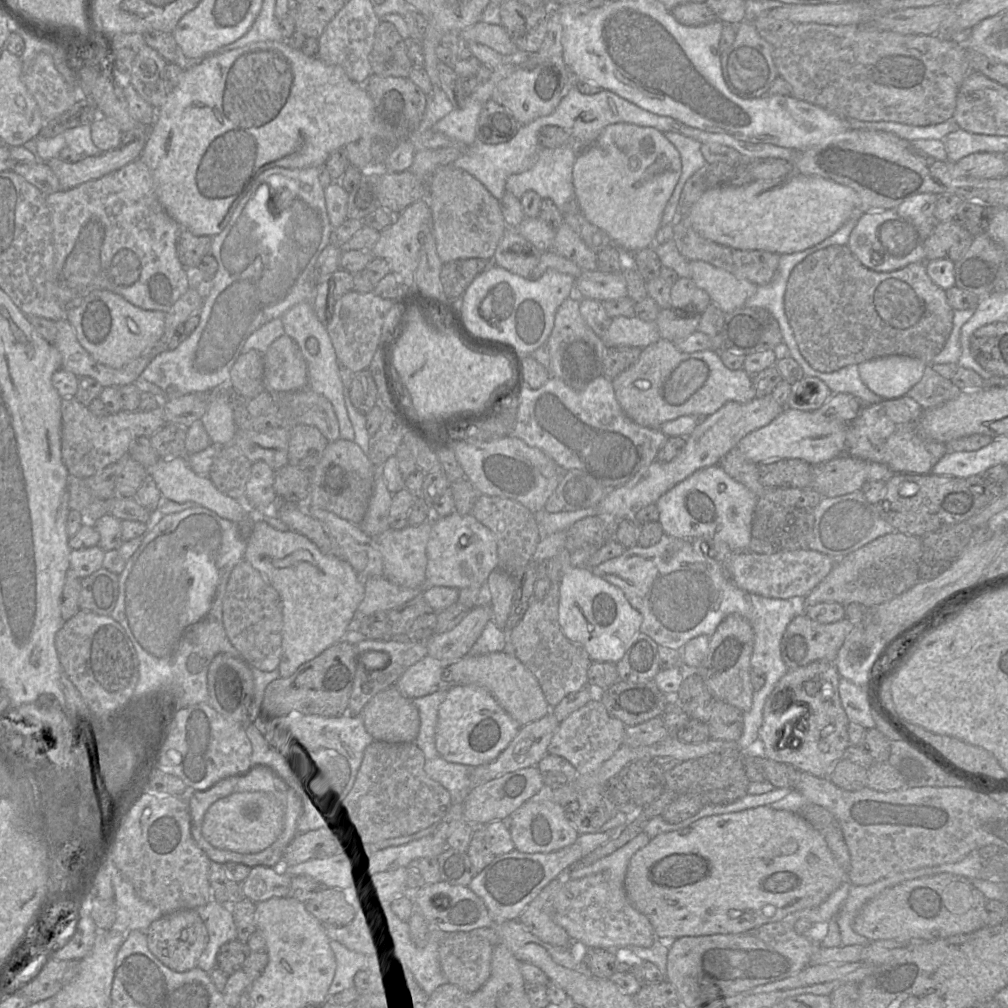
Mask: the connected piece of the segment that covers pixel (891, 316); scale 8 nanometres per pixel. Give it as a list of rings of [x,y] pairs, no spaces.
[[[847,245],[831,246],[817,250],[796,265],[789,279],[785,308],[801,355],[813,369],[821,372],[834,372],[848,365],[858,365],[888,355],[910,356],[930,364],[933,358],[945,347],[953,329],[954,309],[947,301],[946,291],[937,286],[928,276],[925,263],[911,263],[898,270],[877,272],[865,267]]]

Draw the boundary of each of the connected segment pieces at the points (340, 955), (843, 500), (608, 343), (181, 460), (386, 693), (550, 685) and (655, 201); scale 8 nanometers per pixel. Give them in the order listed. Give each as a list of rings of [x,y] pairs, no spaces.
[[[329,940],[329,946],[333,951],[336,969],[332,982],[328,988],[328,994],[334,995],[354,986],[353,977],[365,968],[364,954],[352,951],[335,940]]]
[[[858,490],[841,496],[822,498],[814,510],[814,523],[807,539],[807,547],[838,561],[871,541],[894,532],[897,532],[896,528],[883,519],[875,505]]]
[[[618,316],[611,319],[601,340],[607,348],[629,346],[643,349],[660,338],[655,322],[645,322],[636,316]]]
[[[176,456],[169,459],[162,459],[149,471],[161,495],[176,503],[194,502],[200,507],[215,512],[218,516],[230,520],[233,523],[243,521],[249,515],[250,509],[241,500],[232,499],[214,486],[208,477],[197,475],[190,467],[185,456]]]
[[[394,685],[377,693],[363,708],[361,717],[375,741],[413,743],[419,733],[418,709]]]
[[[551,584],[542,600],[532,598],[523,618],[508,634],[516,658],[537,679],[550,710],[569,694],[588,686],[587,674],[592,663],[584,647],[563,634],[558,621],[559,599],[559,585]]]
[[[628,123],[612,124],[596,141],[580,153],[573,164],[572,183],[578,207],[583,216],[603,230],[620,249],[635,252],[655,245],[664,209],[681,174],[680,155],[659,130]]]

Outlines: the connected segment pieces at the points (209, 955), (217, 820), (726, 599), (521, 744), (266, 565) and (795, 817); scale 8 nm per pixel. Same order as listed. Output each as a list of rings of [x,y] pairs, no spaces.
[[[212,899],[195,910],[204,921],[209,936],[197,967],[209,972],[216,966],[216,956],[220,947],[237,939],[237,930],[229,905],[221,904]]]
[[[262,791],[234,792],[212,803],[204,814],[202,835],[215,848],[241,854],[269,847],[283,829],[284,810],[278,799]]]
[[[663,535],[656,545],[649,548],[642,548],[637,545],[626,549],[619,557],[594,567],[591,572],[622,590],[630,605],[643,617],[640,631],[649,636],[659,646],[682,652],[685,645],[696,637],[708,636],[710,639],[718,625],[730,614],[740,614],[751,623],[755,637],[750,667],[753,670],[763,672],[765,684],[759,691],[753,693],[753,705],[749,712],[744,713],[743,734],[737,743],[743,753],[756,752],[766,700],[779,680],[788,671],[781,655],[782,638],[789,623],[796,616],[806,612],[806,601],[804,601],[804,597],[799,596],[792,599],[768,598],[739,588],[727,576],[720,562],[702,553],[701,543],[706,543],[708,548],[711,549],[710,544],[703,539],[683,540]]]
[[[549,713],[542,719],[521,726],[515,738],[494,761],[473,768],[470,774],[472,785],[476,787],[507,773],[523,768],[536,767],[541,759],[548,754],[548,746],[560,722],[553,714]]]
[[[257,515],[244,559],[278,592],[282,602],[282,655],[278,670],[283,678],[344,639],[365,593],[364,579],[347,560],[325,555],[306,536],[292,530],[276,530],[257,519]]]
[[[769,806],[755,807],[726,814],[717,814],[694,821],[690,826],[665,833],[650,839],[648,844],[638,850],[630,859],[624,879],[628,900],[633,907],[650,921],[656,938],[667,943],[682,937],[709,936],[715,934],[738,934],[750,931],[767,923],[783,921],[793,913],[812,909],[822,904],[847,880],[847,870],[836,860],[822,834],[812,827],[799,814],[774,810]]]

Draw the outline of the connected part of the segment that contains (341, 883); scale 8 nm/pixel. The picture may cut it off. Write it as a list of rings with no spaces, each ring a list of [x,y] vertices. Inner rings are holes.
[[[335,846],[330,854],[323,858],[310,859],[296,865],[287,865],[281,860],[273,868],[279,868],[292,876],[310,876],[322,886],[350,893],[356,887],[353,884],[353,872],[377,855],[373,854],[372,850],[374,849]]]

